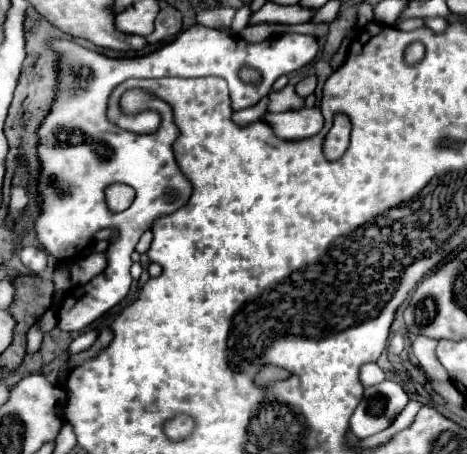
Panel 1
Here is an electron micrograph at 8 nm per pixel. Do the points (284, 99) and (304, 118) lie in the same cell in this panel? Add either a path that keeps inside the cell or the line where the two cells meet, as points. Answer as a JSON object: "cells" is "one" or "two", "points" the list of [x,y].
{"cells":"two","points":[[267,111],[270,111],[271,113],[283,113],[287,111],[300,110],[305,107]]}

